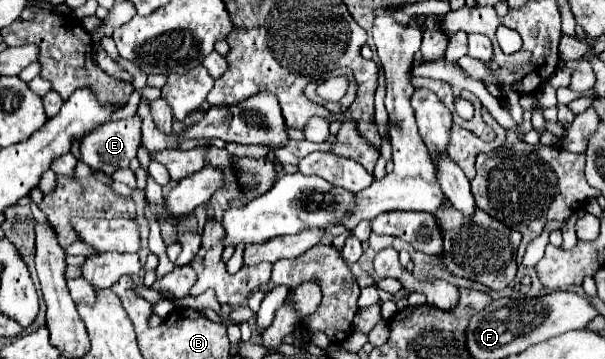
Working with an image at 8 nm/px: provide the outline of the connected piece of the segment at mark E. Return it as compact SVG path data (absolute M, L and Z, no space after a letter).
M138 113L130 119L100 125L96 133L84 137L84 145L80 145L80 161L104 171L106 175L112 175L120 167L128 167L140 145L140 125L142 117Z

